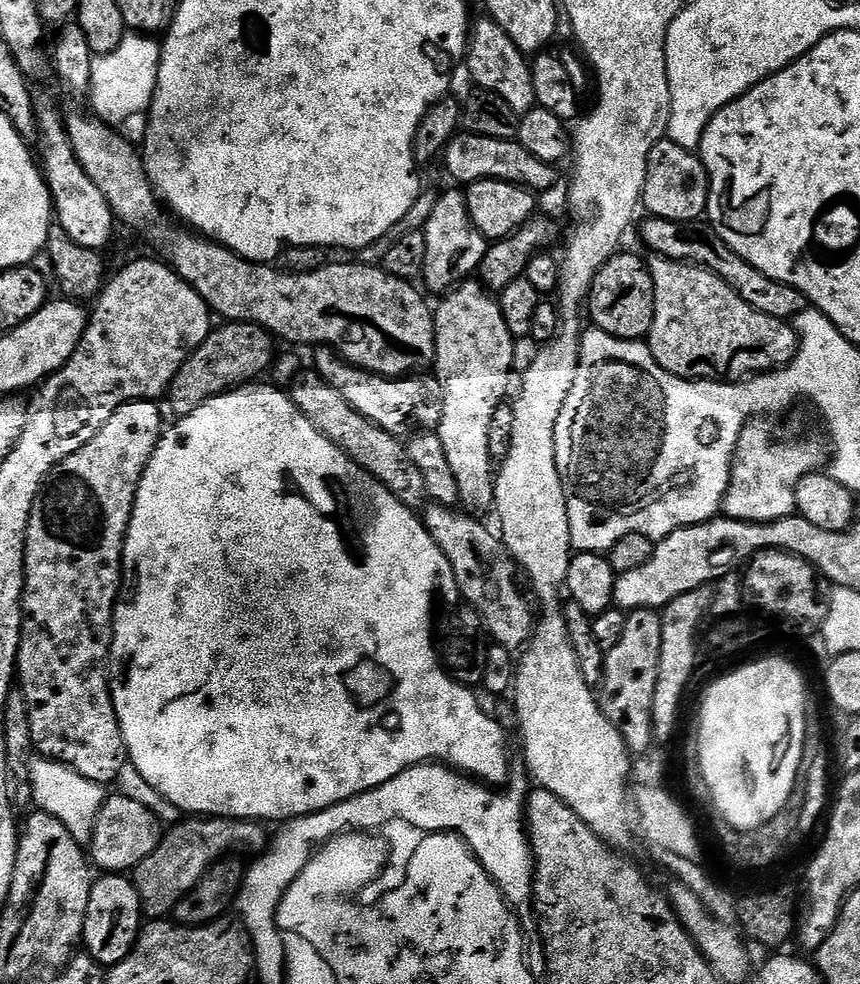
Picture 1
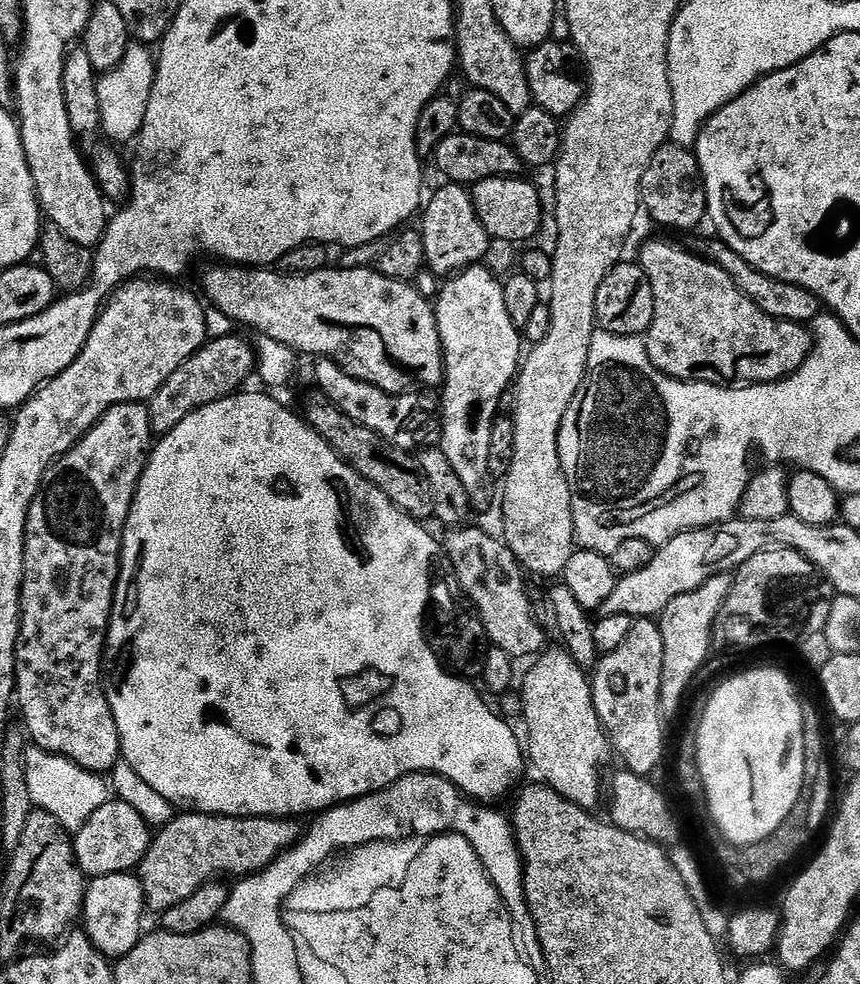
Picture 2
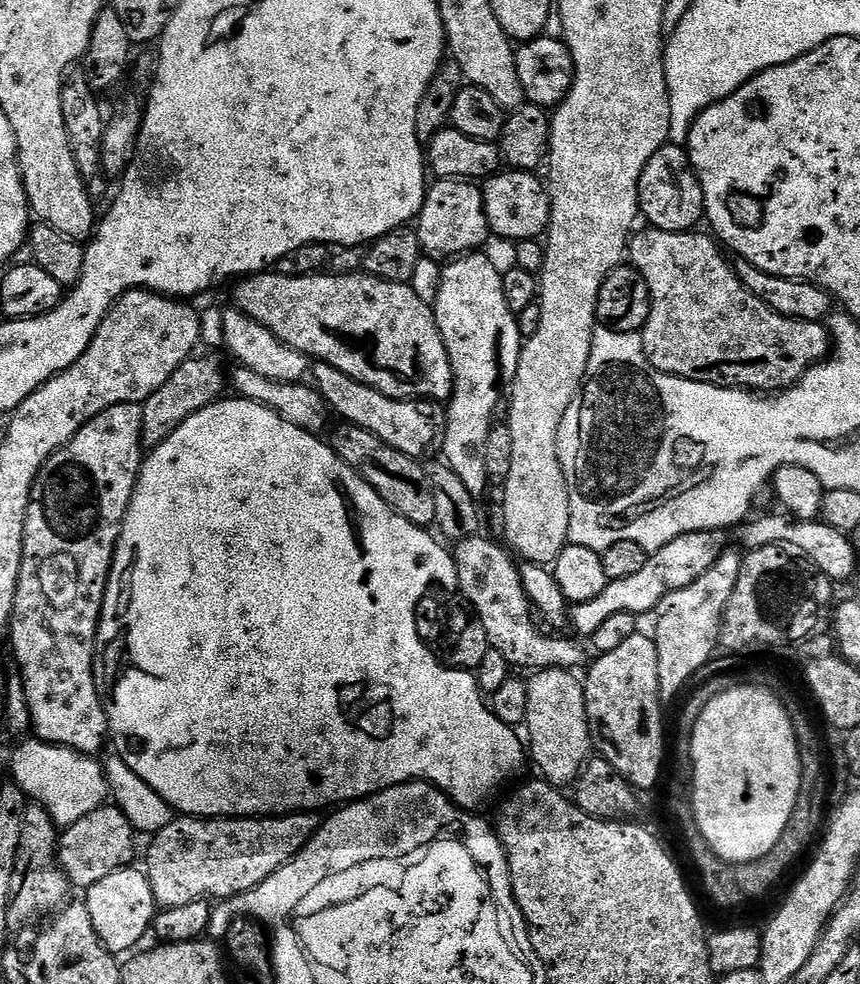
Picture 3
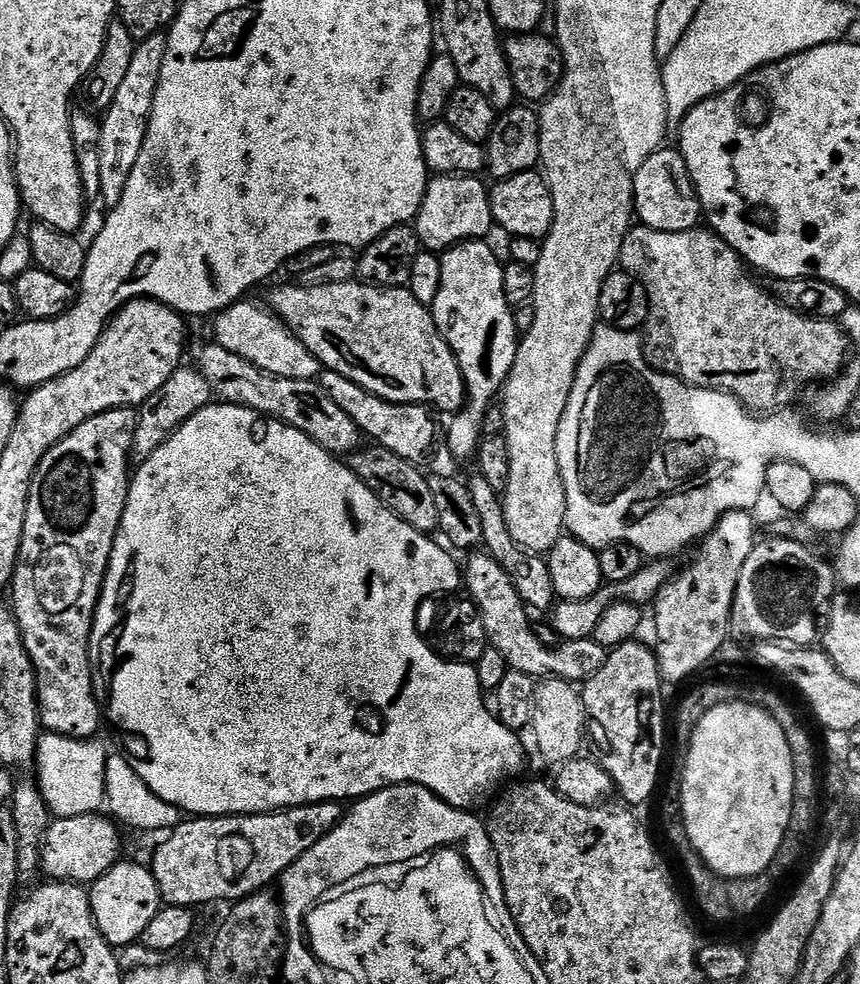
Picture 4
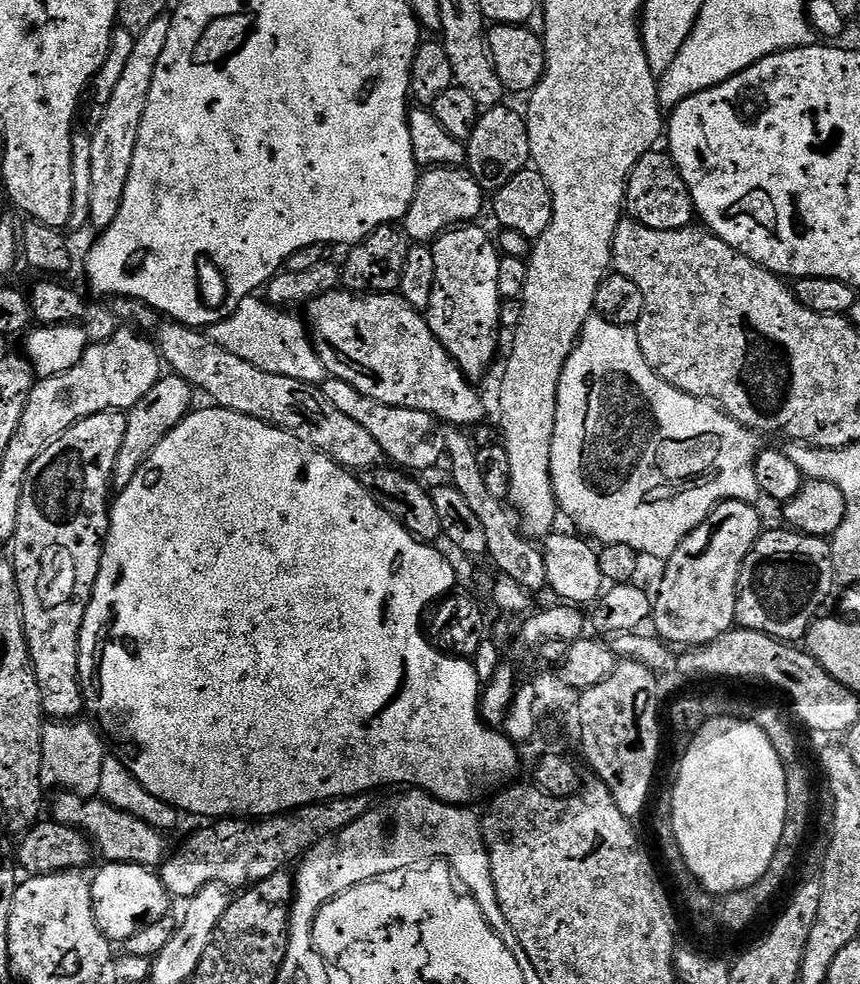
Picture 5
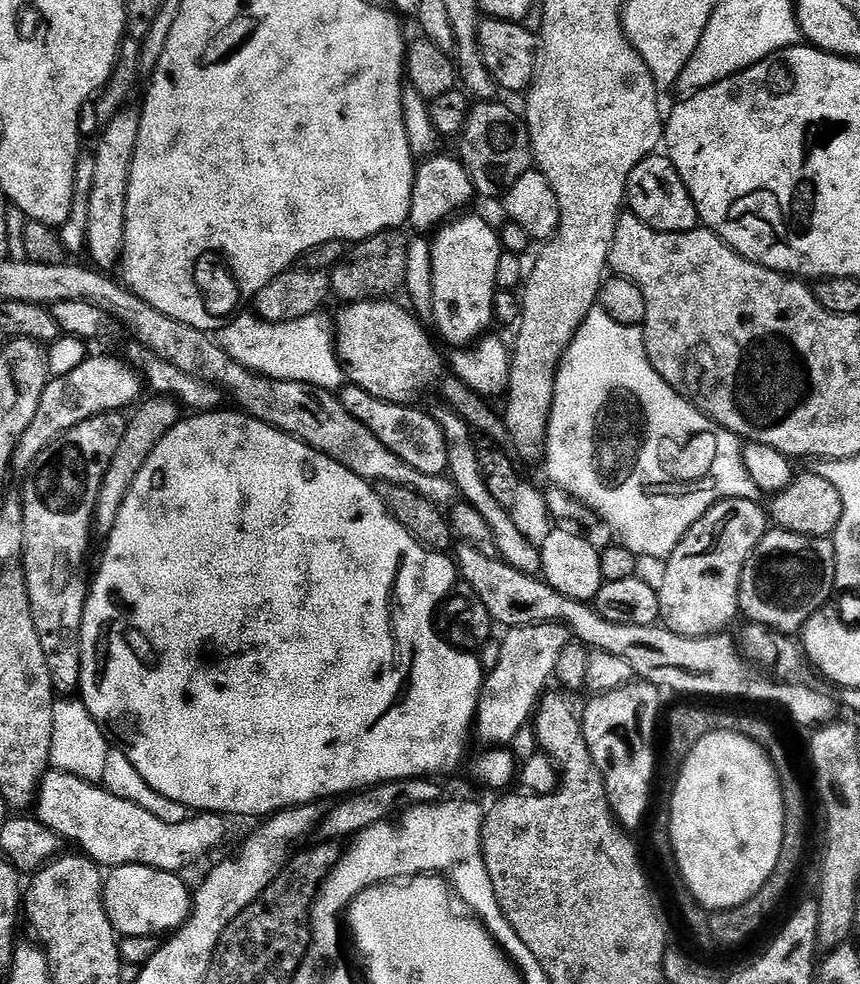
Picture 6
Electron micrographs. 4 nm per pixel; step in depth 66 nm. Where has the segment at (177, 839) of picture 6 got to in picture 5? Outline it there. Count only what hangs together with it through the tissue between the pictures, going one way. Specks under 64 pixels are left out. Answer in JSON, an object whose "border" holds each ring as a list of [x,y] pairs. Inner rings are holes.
{"border":[[[61,791],[57,796],[60,797],[50,804],[51,819],[60,824],[69,824],[72,828],[79,828],[92,841],[95,851],[105,856],[105,861],[114,864],[142,864],[151,869],[164,863],[165,833],[161,829],[151,828],[146,822],[110,806],[99,798],[75,796],[73,792],[66,791]]]}

